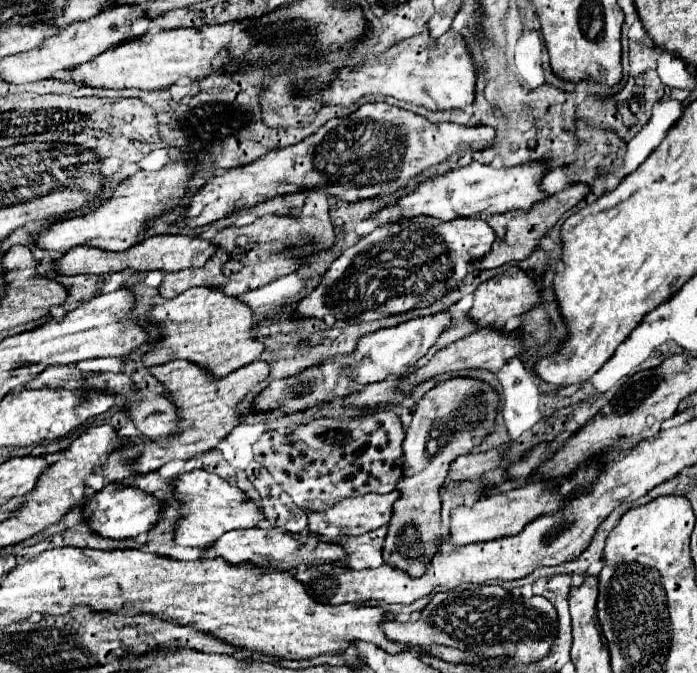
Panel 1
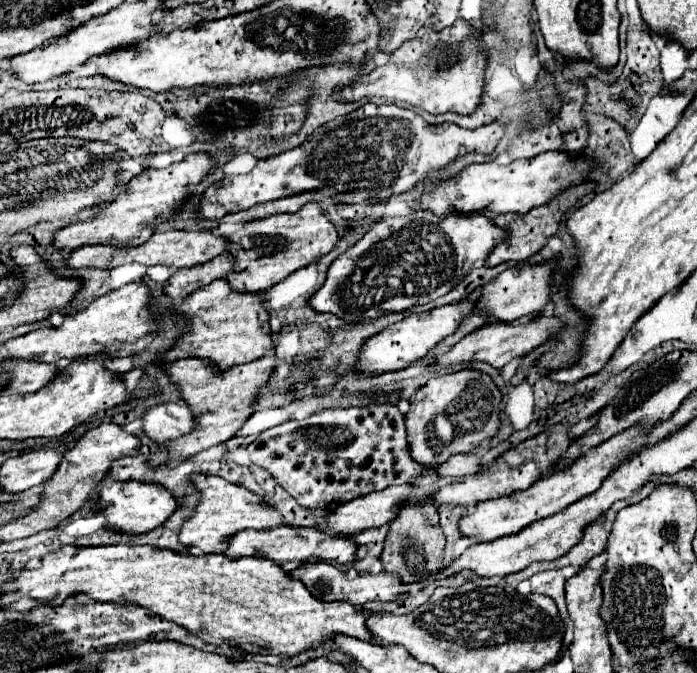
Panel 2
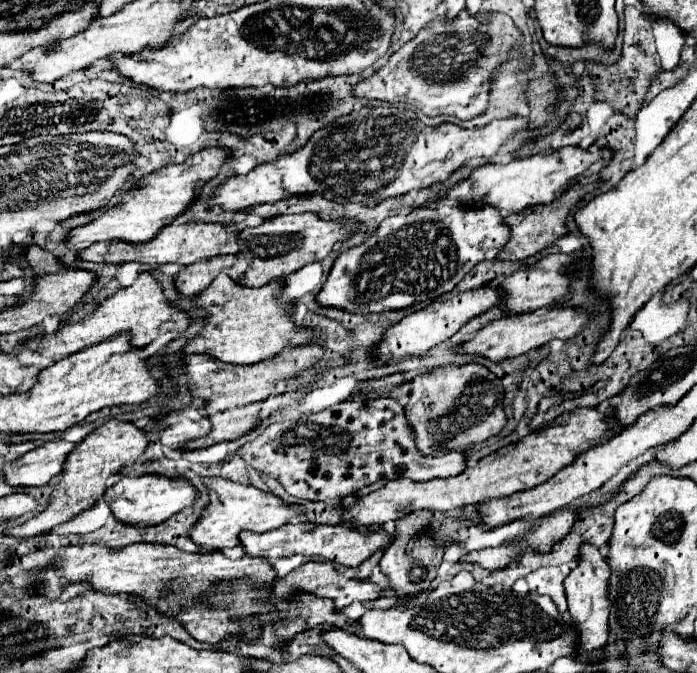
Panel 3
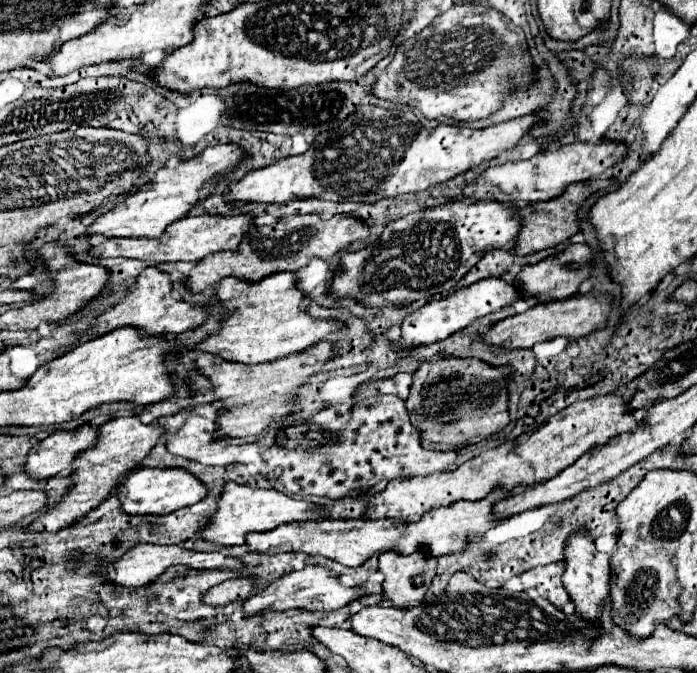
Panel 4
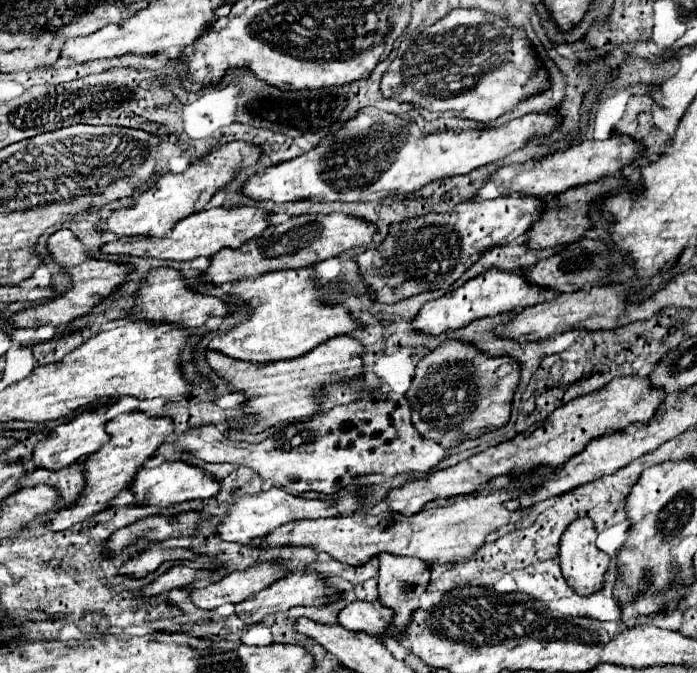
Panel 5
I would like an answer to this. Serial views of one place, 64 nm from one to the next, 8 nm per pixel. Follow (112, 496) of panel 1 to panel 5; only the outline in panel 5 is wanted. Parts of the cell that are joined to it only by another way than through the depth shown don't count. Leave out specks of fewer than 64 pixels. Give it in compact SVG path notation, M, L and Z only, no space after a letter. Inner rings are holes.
M164 460L160 466L154 468L142 468L140 476L136 476L136 484L130 488L136 494L138 504L152 504L158 508L166 508L168 504L178 504L184 500L194 500L194 498L212 498L220 492L220 480L216 480L212 474L208 474L204 468L176 460Z

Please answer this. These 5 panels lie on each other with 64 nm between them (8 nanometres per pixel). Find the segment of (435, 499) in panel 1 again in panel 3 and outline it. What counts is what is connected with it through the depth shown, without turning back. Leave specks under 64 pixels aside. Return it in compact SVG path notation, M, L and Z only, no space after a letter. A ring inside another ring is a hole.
M474 362L432 368L412 380L406 418L416 432L416 446L426 456L440 456L450 450L466 452L472 442L484 442L506 426L502 380ZM412 512L412 516L400 518L396 522L394 542L382 554L380 570L388 576L388 584L396 592L398 600L420 596L430 586L430 582L436 578L436 570L442 562L442 552L444 552L444 548L440 548L440 544L436 544L436 540L428 540L428 536L420 536L420 540L416 540L416 546L412 548L412 552L406 554L408 540L412 538L412 534L420 532L420 528L424 528L424 524L428 524L428 520L432 520L432 512Z

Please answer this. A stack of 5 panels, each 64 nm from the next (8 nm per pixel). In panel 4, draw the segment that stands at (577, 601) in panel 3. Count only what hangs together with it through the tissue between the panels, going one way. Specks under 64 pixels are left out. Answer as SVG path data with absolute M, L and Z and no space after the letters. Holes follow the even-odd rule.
M580 528L578 532L572 532L572 536L568 536L566 546L564 546L564 562L566 562L566 570L562 576L564 588L568 590L576 612L584 614L584 618L588 620L596 620L598 614L598 604L608 600L610 596L610 564L608 564L608 554L600 554L594 548L594 538L592 534L588 534L586 528Z

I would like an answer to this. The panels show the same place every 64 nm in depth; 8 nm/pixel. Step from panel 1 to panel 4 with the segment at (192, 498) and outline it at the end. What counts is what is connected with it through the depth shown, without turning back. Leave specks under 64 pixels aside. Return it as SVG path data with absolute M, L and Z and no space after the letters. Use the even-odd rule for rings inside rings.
M228 482L222 490L222 498L218 500L216 516L212 518L210 526L200 532L200 536L204 540L210 540L210 542L216 542L222 546L236 546L236 544L244 544L246 534L250 534L250 532L268 532L280 524L288 524L288 522L296 522L296 520L316 520L316 518L322 518L326 512L328 510L324 506L306 504L304 500L290 498L288 494L282 494L274 488L252 490L248 486Z

